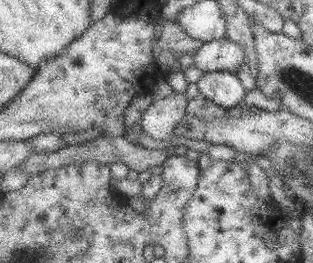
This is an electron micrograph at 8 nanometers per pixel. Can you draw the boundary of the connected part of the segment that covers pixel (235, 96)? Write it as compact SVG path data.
M231 72L205 73L196 84L199 91L208 99L225 109L238 107L240 103L243 103L244 95L247 93L238 75Z

